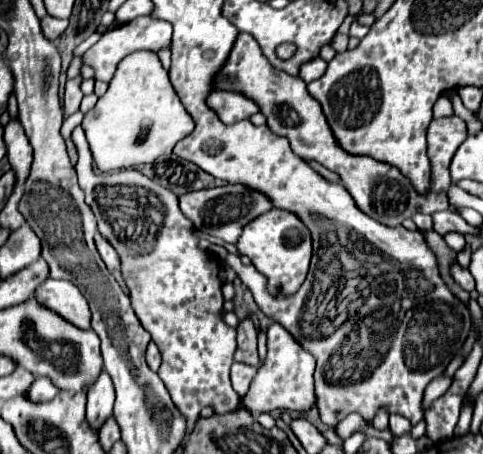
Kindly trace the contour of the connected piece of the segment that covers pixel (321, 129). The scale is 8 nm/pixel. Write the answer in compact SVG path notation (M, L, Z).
M242 32L234 48L230 52L230 58L226 66L220 70L214 82L216 88L224 90L238 90L246 94L248 98L254 98L258 102L262 114L266 114L266 124L270 130L278 136L284 136L290 140L294 154L298 154L304 160L316 160L322 166L326 166L332 172L338 172L342 176L342 182L350 196L354 198L356 206L364 210L370 218L386 224L386 226L398 226L406 218L410 218L414 212L432 214L436 210L446 210L450 206L448 202L448 188L450 188L450 174L448 166L458 150L458 146L466 140L466 122L458 116L450 118L438 118L432 120L427 128L427 156L432 166L430 172L430 188L426 194L418 194L414 186L406 180L402 172L396 172L396 166L390 166L386 162L368 158L368 156L356 156L346 152L338 140L334 138L326 116L320 110L320 104L316 98L310 98L310 92L302 78L290 76L278 68L274 68L268 58L262 54L258 42L254 42L252 34Z

